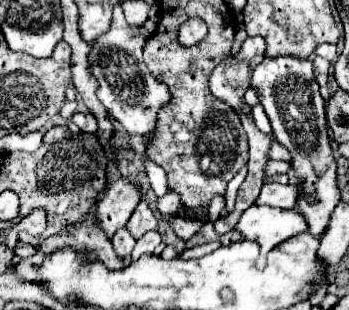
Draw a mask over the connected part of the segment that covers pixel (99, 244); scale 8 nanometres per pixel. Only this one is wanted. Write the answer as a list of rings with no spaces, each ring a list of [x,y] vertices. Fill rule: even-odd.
[[[88,213],[82,223],[70,225],[66,233],[48,237],[38,249],[44,255],[52,255],[56,249],[62,249],[62,247],[72,247],[74,251],[94,251],[110,271],[118,271],[126,267],[126,263],[114,253],[112,243],[106,239],[102,229],[98,227],[94,213]]]

